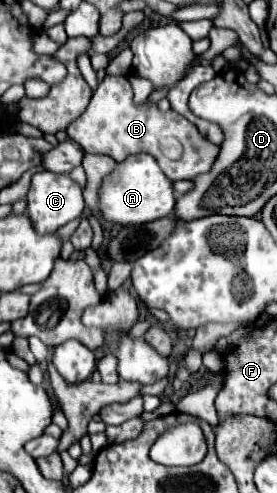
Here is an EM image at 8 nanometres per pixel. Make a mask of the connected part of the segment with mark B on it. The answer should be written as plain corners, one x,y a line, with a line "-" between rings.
105,76
105,80
93,92
85,112
67,126
67,134
71,140
83,146
85,152
107,154
117,162
123,162
131,154
147,152
157,158
161,170
173,182
193,180
199,174
207,174
221,150
175,110
161,112
157,104
135,104
131,84
125,76

